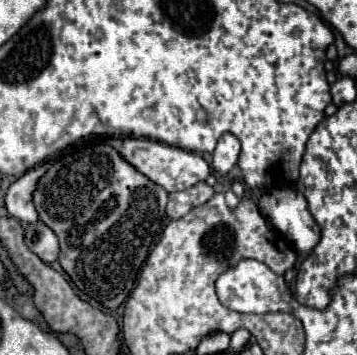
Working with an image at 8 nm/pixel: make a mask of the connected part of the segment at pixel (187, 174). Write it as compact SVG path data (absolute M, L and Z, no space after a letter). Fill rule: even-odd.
M111 138L109 144L129 162L137 172L145 174L151 182L159 184L167 192L179 192L203 182L211 174L211 166L197 152L189 152L183 148L175 148L163 142L147 140L147 138Z

